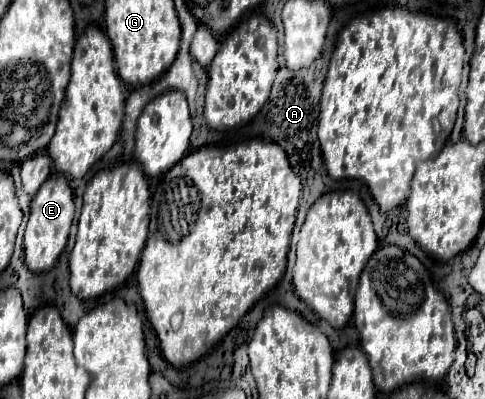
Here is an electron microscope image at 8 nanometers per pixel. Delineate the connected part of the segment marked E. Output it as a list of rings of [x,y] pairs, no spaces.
[[[61,173],[49,175],[49,183],[45,183],[45,187],[41,187],[41,191],[37,191],[37,195],[31,199],[31,213],[29,213],[29,221],[27,221],[25,237],[23,237],[27,267],[31,267],[33,271],[47,271],[55,265],[57,257],[67,245],[73,213],[75,213],[73,189],[67,177]]]

